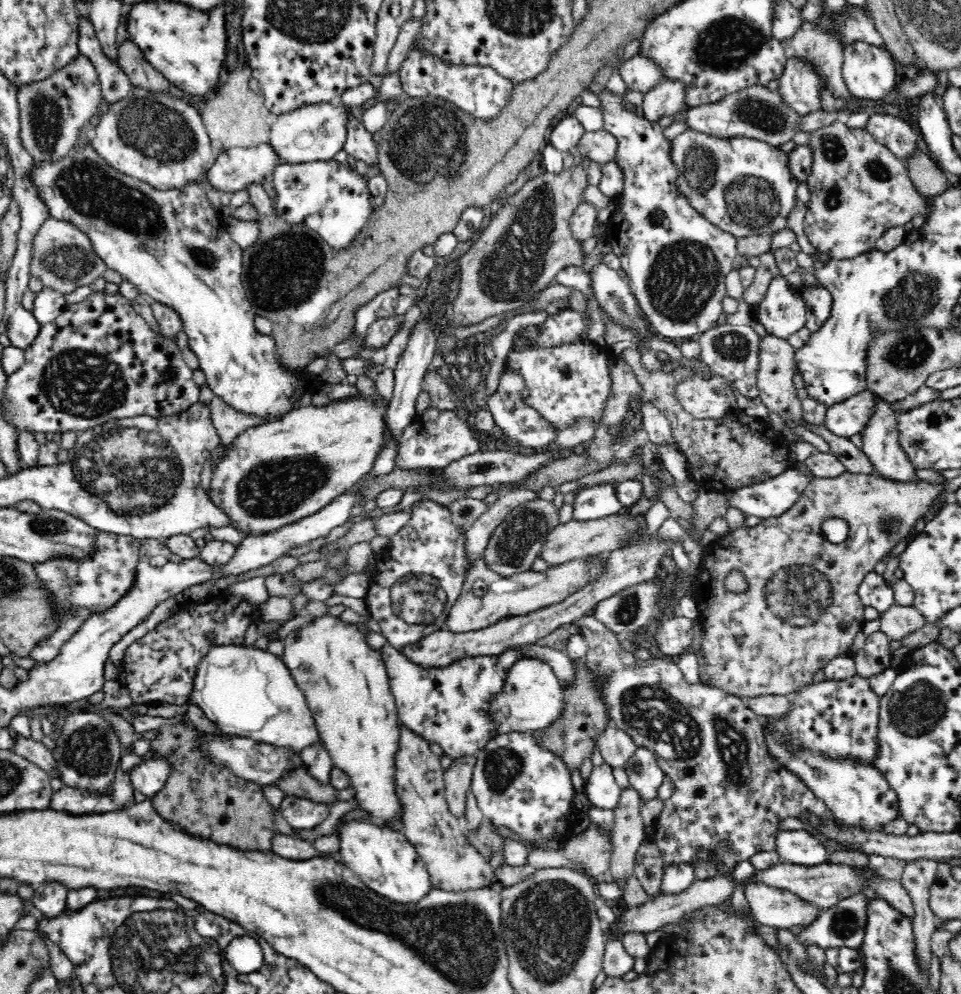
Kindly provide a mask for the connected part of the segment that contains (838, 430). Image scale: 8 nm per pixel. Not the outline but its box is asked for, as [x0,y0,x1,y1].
[822,389,872,438]

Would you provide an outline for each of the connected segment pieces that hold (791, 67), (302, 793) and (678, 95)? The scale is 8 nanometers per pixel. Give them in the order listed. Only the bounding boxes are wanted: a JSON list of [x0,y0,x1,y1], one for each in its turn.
[[779,57,828,115],[277,770,340,805],[643,78,687,121]]

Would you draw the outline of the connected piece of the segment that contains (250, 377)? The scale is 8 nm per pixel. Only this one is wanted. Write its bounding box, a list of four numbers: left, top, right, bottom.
[19,141,300,418]

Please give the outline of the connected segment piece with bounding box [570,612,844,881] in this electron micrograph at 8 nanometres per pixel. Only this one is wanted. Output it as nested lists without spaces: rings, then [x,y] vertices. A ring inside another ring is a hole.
[[[592,612],[574,620],[570,624],[570,631],[586,641],[585,660],[590,668],[613,670],[608,684],[612,725],[630,734],[638,747],[646,746],[656,753],[662,764],[661,768],[674,783],[673,795],[663,802],[663,809],[651,828],[652,834],[648,836],[658,846],[664,871],[682,862],[691,862],[694,848],[705,846],[717,852],[714,855],[716,862],[696,866],[695,880],[717,877],[718,866],[726,866],[728,877],[732,877],[738,862],[744,862],[761,852],[775,850],[780,822],[784,822],[786,818],[802,818],[802,814],[814,814],[814,818],[844,824],[802,782],[790,772],[782,770],[766,754],[758,726],[753,722],[753,712],[741,697],[730,695],[712,684],[690,685],[682,676],[675,660],[653,659],[650,662],[638,662],[632,659],[630,654],[618,651],[618,636],[608,630]],[[722,842],[728,842],[728,848],[724,848]]]

